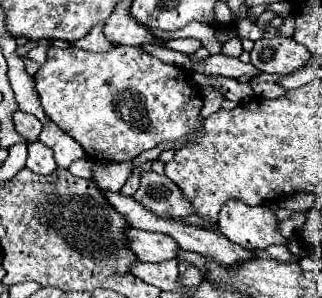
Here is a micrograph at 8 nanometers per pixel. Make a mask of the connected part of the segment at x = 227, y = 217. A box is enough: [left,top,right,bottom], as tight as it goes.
[219,201,289,249]

